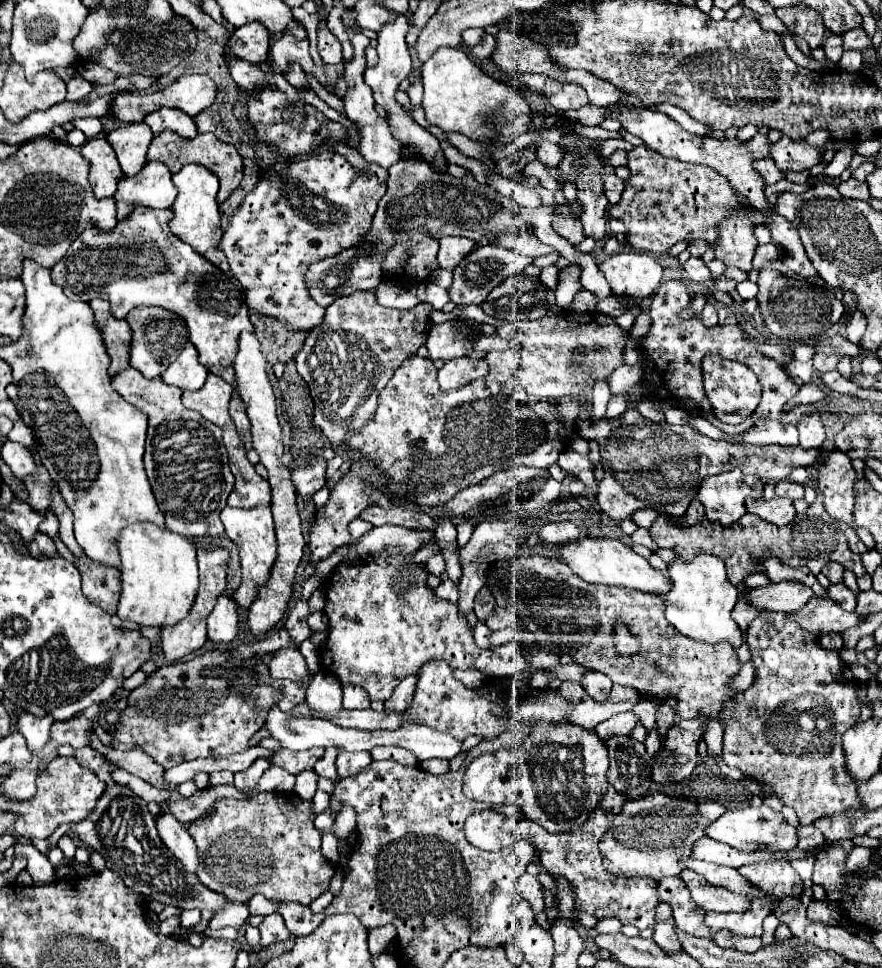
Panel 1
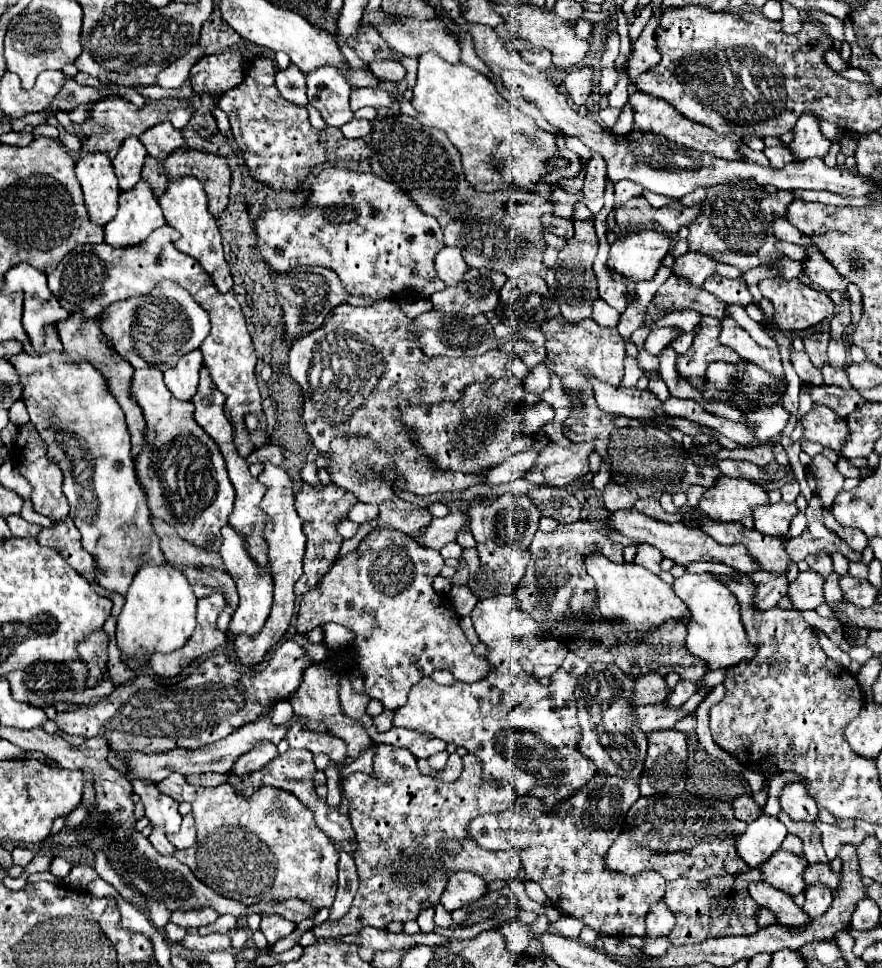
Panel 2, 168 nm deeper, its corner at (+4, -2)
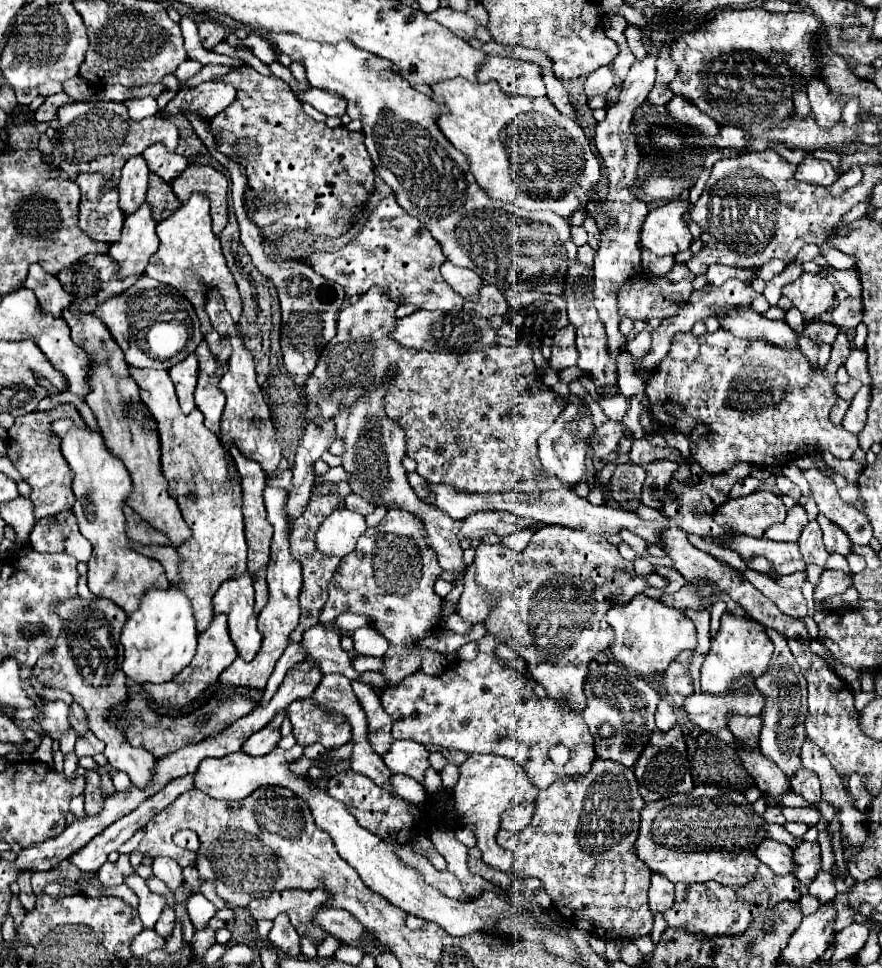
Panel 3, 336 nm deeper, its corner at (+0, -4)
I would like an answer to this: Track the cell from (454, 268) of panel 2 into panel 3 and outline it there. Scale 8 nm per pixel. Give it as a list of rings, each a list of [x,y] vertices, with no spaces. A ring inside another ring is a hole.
[[[446,260],[440,268],[444,280],[464,298],[464,300],[478,300],[478,288],[482,286],[480,276],[470,268],[454,266],[450,260]]]

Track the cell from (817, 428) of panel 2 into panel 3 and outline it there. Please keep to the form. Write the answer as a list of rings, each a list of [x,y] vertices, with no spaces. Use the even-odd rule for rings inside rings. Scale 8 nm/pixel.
[[[719,328],[714,333],[704,333],[702,336],[676,334],[672,340],[672,348],[666,358],[660,362],[660,368],[648,378],[646,394],[650,398],[650,412],[656,420],[666,426],[674,426],[676,430],[690,434],[696,422],[704,422],[710,428],[710,434],[696,444],[692,444],[692,458],[706,472],[722,472],[736,462],[748,462],[756,466],[782,468],[790,462],[796,462],[800,456],[830,452],[840,460],[852,458],[858,448],[856,434],[850,434],[842,426],[830,422],[830,408],[838,400],[834,392],[834,372],[844,358],[850,354],[850,342],[844,332],[838,334],[838,342],[832,346],[832,356],[826,366],[826,376],[820,372],[810,374],[810,366],[800,352],[784,350],[772,346],[764,340],[742,340],[732,336],[730,332]]]

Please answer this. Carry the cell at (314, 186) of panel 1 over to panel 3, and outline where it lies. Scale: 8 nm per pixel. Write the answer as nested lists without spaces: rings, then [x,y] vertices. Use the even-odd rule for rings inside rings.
[[[394,194],[380,200],[352,242],[336,252],[318,250],[302,258],[304,264],[326,280],[340,284],[346,296],[362,296],[376,286],[390,292],[390,298],[398,304],[404,300],[404,304],[416,304],[426,310],[462,310],[464,298],[460,298],[460,294],[456,294],[440,274],[444,260],[446,256],[440,242],[430,236],[418,218],[400,208]]]

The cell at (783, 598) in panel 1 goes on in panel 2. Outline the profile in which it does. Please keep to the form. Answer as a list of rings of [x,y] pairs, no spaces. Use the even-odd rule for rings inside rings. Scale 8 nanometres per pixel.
[[[812,570],[802,572],[794,582],[790,582],[788,596],[796,610],[814,610],[824,604],[824,578]]]

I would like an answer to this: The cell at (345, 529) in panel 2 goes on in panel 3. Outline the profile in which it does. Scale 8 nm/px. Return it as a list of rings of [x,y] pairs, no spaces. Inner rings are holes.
[[[334,510],[316,532],[316,546],[324,554],[334,554],[344,558],[356,546],[356,540],[364,534],[364,516],[352,510]]]

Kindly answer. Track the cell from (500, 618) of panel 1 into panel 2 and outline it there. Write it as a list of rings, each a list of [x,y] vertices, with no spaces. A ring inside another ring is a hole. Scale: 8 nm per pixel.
[[[494,596],[488,600],[480,600],[472,610],[474,630],[480,642],[488,648],[484,656],[490,664],[490,674],[484,680],[466,684],[456,682],[452,686],[436,684],[432,678],[422,678],[418,684],[412,686],[408,694],[408,702],[394,712],[394,726],[408,728],[422,734],[432,734],[444,742],[454,742],[468,752],[476,754],[484,762],[484,778],[486,780],[506,780],[510,782],[518,794],[532,794],[540,796],[548,808],[566,800],[570,792],[584,786],[588,778],[596,774],[596,764],[588,760],[580,750],[580,724],[578,724],[578,708],[574,698],[576,678],[566,670],[556,670],[552,682],[542,686],[536,682],[532,674],[528,674],[518,664],[518,652],[526,652],[526,636],[542,636],[536,634],[540,624],[522,610],[518,610],[514,596]]]

